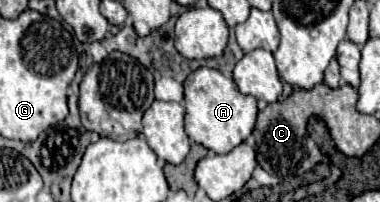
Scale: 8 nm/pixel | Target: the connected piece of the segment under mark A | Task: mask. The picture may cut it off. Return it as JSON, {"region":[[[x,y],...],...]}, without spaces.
{"region":[[[199,68],[185,80],[185,132],[187,136],[215,154],[227,154],[251,136],[257,118],[257,100],[239,92],[231,78],[225,78],[219,70]]]}

